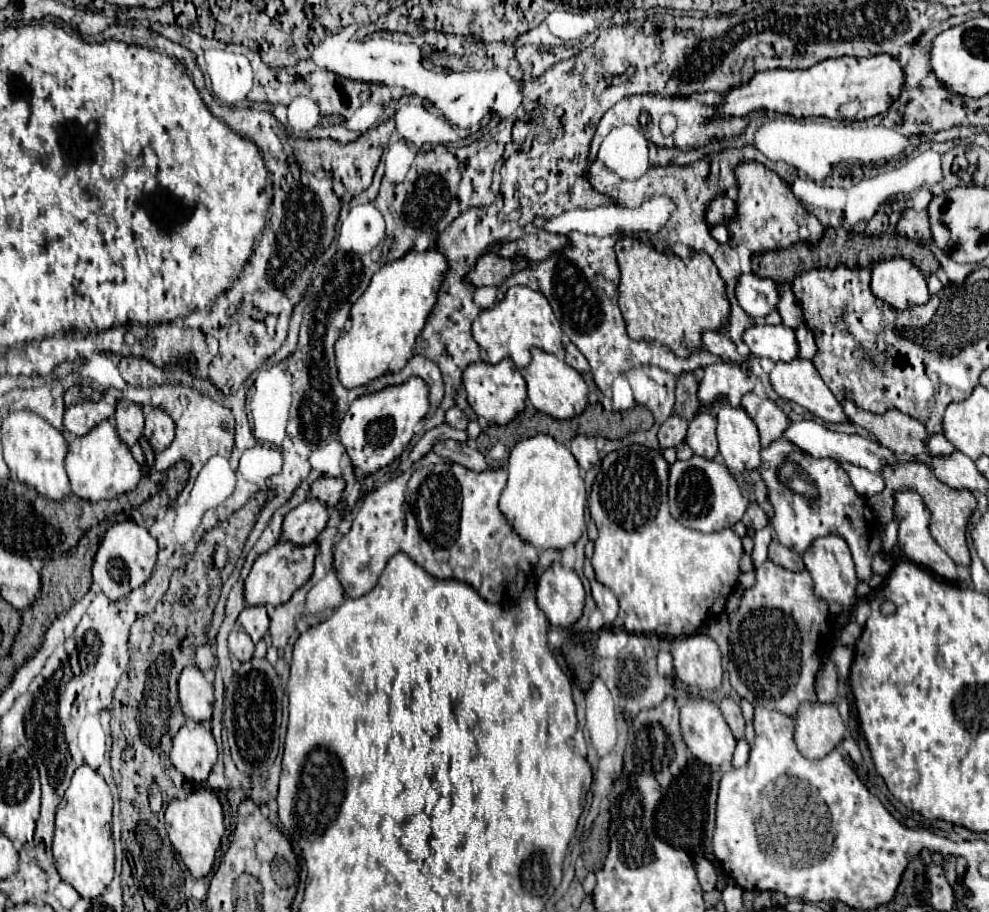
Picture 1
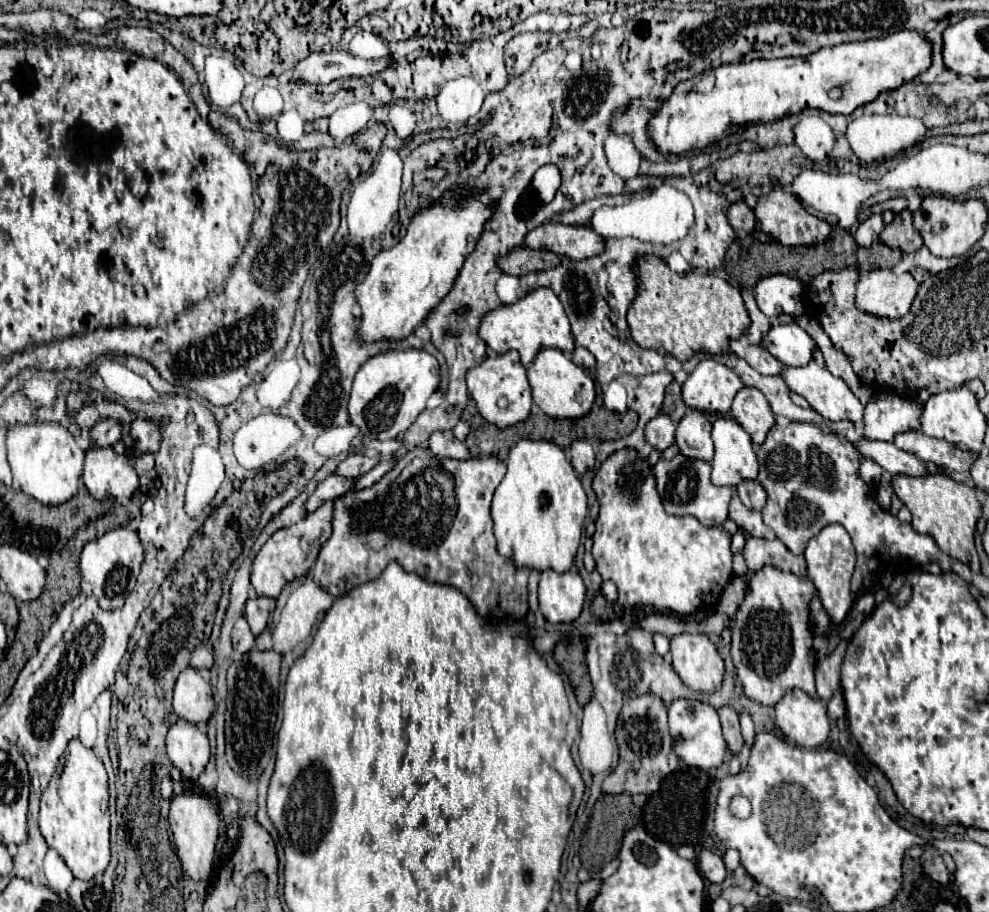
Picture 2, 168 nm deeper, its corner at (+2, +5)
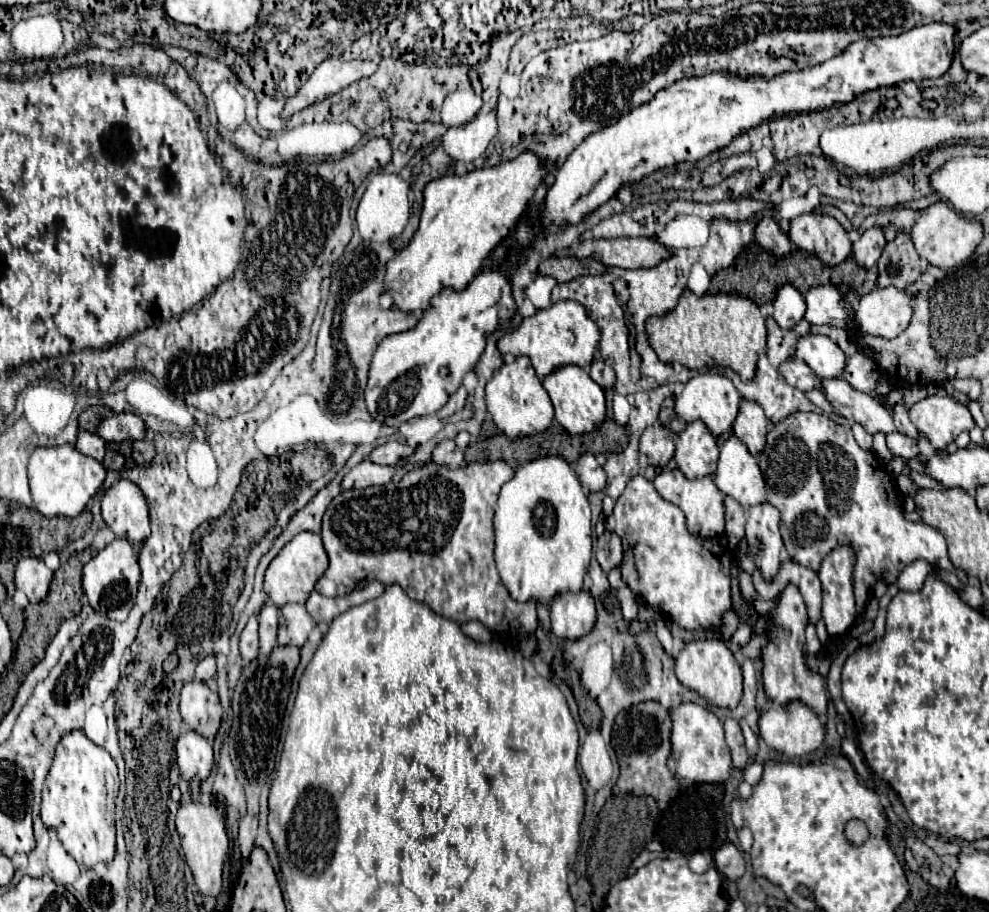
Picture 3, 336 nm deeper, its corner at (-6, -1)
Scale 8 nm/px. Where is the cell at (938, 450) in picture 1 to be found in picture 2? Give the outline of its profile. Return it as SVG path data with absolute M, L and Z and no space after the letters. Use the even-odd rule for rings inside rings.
M875 390L873 398L865 404L865 426L863 436L871 440L891 442L895 434L907 430L919 430L921 396L895 394L885 390Z

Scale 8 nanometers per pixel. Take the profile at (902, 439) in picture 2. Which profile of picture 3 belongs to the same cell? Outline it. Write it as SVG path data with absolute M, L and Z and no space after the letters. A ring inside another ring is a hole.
M899 432L887 434L887 446L895 456L901 456L907 460L915 460L921 454L919 442L915 438L909 438L909 436L899 434Z

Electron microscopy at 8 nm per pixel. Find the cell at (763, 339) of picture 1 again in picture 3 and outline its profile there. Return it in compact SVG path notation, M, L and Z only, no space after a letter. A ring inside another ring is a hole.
M805 334L797 340L793 358L803 360L817 378L837 378L845 368L845 354L827 336Z

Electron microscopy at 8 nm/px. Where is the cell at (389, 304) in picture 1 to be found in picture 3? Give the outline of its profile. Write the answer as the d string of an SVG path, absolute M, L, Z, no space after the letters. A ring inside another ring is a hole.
M523 152L511 162L493 168L473 170L467 172L465 176L457 174L443 176L427 184L423 194L425 202L423 202L421 222L413 240L393 260L387 262L383 292L391 294L393 308L401 312L417 312L417 310L425 312L431 308L431 300L443 288L451 288L455 292L465 290L467 284L481 272L493 248L497 248L503 242L503 238L507 238L509 230L519 222L519 218L527 210L527 204L535 196L535 190L541 186L543 176L545 176L545 166L539 162L539 158L531 152Z

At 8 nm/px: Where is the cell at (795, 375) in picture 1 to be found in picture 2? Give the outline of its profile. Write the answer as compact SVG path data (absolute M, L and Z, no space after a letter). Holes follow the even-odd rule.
M811 360L803 368L791 368L791 366L787 366L785 372L783 372L783 380L787 382L787 386L789 386L791 392L797 392L797 394L805 396L805 400L811 404L811 408L815 408L827 420L833 420L833 422L837 422L837 420L859 422L863 418L863 404L851 392L851 388L841 378L833 376L825 366L817 364L815 360Z

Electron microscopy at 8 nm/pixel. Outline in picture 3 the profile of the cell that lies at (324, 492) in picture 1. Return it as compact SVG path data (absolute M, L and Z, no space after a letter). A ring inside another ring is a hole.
M387 442L383 446L373 448L367 460L373 464L381 464L381 466L397 466L403 460L403 456L407 458L411 454L413 454L411 446L401 444L401 442Z

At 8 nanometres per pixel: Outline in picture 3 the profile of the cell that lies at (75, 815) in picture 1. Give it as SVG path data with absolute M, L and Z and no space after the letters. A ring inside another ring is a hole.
M71 732L61 738L55 760L43 788L40 816L47 828L53 828L63 848L79 866L93 868L99 862L109 864L115 858L115 798L119 792L117 764L107 750L93 744L83 732Z

